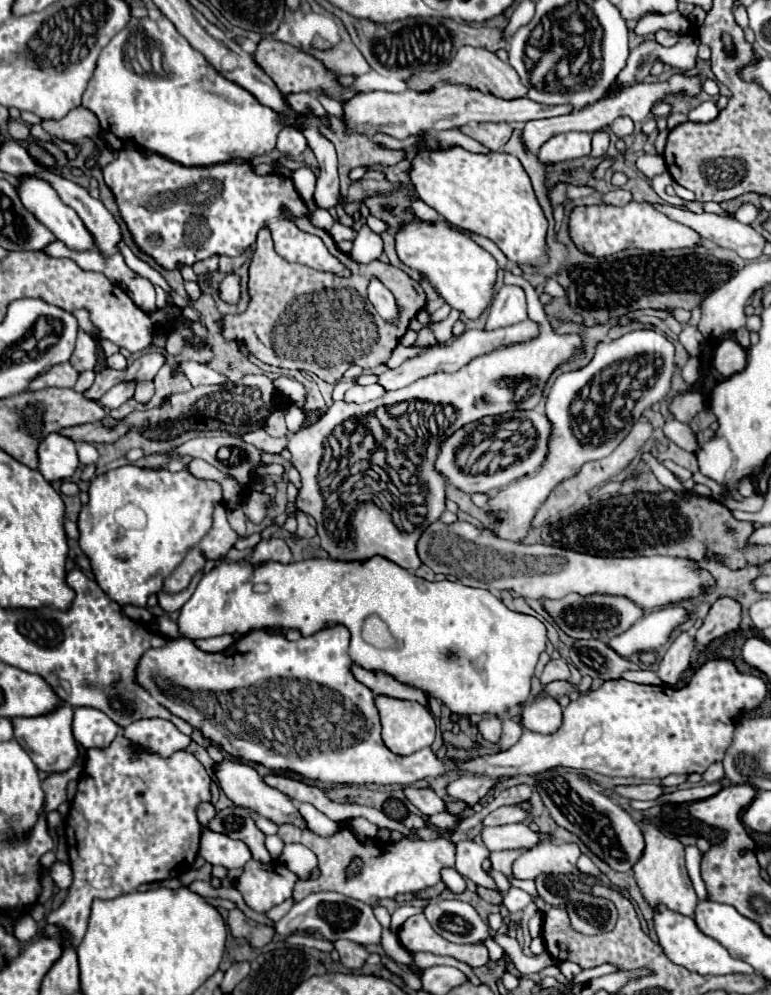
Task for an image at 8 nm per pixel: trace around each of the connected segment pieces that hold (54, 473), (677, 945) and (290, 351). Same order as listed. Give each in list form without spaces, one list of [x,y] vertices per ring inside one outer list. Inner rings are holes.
[[[49,433],[39,445],[39,471],[53,483],[59,479],[69,479],[79,467],[77,445],[73,439],[61,433]]]
[[[657,905],[653,909],[653,925],[655,925],[655,933],[659,939],[659,945],[663,949],[663,953],[669,957],[669,961],[673,961],[675,965],[681,965],[689,971],[701,973],[701,975],[725,975],[725,973],[751,973],[751,965],[735,959],[727,953],[727,949],[717,943],[715,939],[703,935],[695,921],[687,915],[681,913],[673,913],[671,909],[665,909],[665,905]]]
[[[295,217],[295,225],[301,231],[313,233],[323,239],[331,255],[335,255],[349,271],[349,277],[341,277],[335,273],[321,273],[317,269],[301,265],[301,277],[305,277],[305,289],[289,301],[289,309],[281,313],[281,305],[285,301],[277,301],[277,273],[273,273],[273,257],[281,261],[273,247],[273,237],[269,233],[259,233],[257,249],[251,261],[251,299],[249,307],[241,315],[225,315],[221,319],[221,335],[225,341],[241,341],[247,351],[257,357],[265,365],[273,365],[279,369],[299,369],[303,373],[313,373],[327,383],[335,383],[343,377],[343,373],[351,365],[359,365],[363,369],[377,367],[387,363],[393,349],[399,345],[399,339],[409,327],[409,321],[425,307],[425,293],[419,281],[407,277],[401,269],[371,261],[367,265],[355,263],[349,255],[341,253],[327,231],[315,229],[307,217]],[[369,277],[379,277],[379,281],[397,297],[401,305],[401,319],[395,325],[385,323],[377,317],[377,311],[367,301],[367,285]],[[277,313],[281,313],[281,321],[277,321]]]

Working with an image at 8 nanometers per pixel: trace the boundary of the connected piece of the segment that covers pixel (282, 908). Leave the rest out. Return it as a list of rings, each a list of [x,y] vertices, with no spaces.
[[[289,897],[289,899],[285,899],[281,905],[275,905],[273,909],[269,909],[269,913],[263,913],[263,915],[267,915],[271,921],[279,921],[287,911],[289,911],[289,907],[293,905],[293,897]]]

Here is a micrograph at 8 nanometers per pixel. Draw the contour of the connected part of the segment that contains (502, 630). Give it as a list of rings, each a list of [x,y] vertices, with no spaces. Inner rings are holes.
[[[331,557],[327,559],[307,559],[307,561],[297,561],[297,563],[287,563],[287,565],[281,565],[277,561],[267,561],[267,563],[261,563],[261,565],[253,565],[245,559],[239,559],[239,561],[223,561],[221,565],[217,565],[215,569],[211,569],[209,573],[203,575],[203,579],[199,581],[193,597],[181,607],[179,611],[179,631],[183,633],[183,637],[187,639],[207,639],[207,637],[217,637],[217,635],[233,635],[233,633],[241,633],[241,635],[247,635],[255,629],[297,629],[303,637],[309,637],[321,629],[331,629],[333,625],[345,625],[351,633],[351,643],[349,643],[349,655],[351,655],[351,663],[353,665],[359,665],[363,669],[373,669],[375,673],[389,673],[389,677],[397,677],[397,681],[405,681],[405,685],[413,685],[413,689],[421,689],[427,697],[435,697],[439,699],[443,705],[447,705],[453,713],[457,715],[467,715],[469,713],[469,707],[479,707],[483,713],[491,713],[491,715],[497,715],[501,721],[503,721],[503,739],[499,739],[499,749],[511,749],[517,741],[519,741],[519,735],[521,735],[521,723],[519,723],[519,705],[523,701],[529,699],[529,687],[531,687],[531,677],[533,677],[533,671],[535,671],[535,663],[539,659],[539,655],[545,651],[545,645],[547,645],[547,627],[543,621],[539,621],[537,617],[533,615],[523,615],[523,613],[517,613],[517,611],[511,611],[497,595],[493,595],[491,591],[487,589],[477,589],[477,587],[467,587],[467,585],[461,585],[459,581],[449,581],[449,579],[443,579],[443,581],[427,581],[423,577],[417,577],[413,571],[409,569],[403,569],[399,567],[397,563],[385,559],[385,557],[369,557],[365,561],[333,561]],[[255,583],[269,583],[271,589],[267,593],[255,593],[253,591],[253,585]],[[279,603],[283,605],[283,613],[275,613],[273,611],[273,605]],[[367,615],[379,615],[389,627],[393,627],[393,635],[397,637],[399,641],[399,649],[375,649],[371,645],[367,645],[363,639],[361,639],[361,625],[363,625],[363,619]]]

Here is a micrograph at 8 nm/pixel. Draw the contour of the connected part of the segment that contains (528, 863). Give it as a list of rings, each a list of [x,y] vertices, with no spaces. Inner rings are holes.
[[[545,841],[545,843],[539,843],[537,847],[533,847],[533,849],[529,849],[529,851],[525,851],[517,861],[515,861],[515,865],[513,865],[513,873],[515,873],[515,877],[519,877],[519,879],[535,879],[539,873],[565,873],[565,875],[581,875],[581,877],[589,877],[587,873],[581,873],[579,869],[577,869],[577,859],[581,857],[581,849],[577,847],[577,845],[573,845],[573,843],[549,843],[549,841]]]

